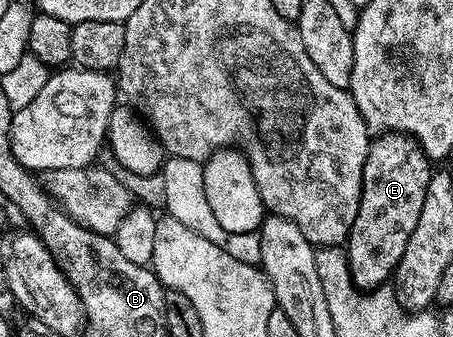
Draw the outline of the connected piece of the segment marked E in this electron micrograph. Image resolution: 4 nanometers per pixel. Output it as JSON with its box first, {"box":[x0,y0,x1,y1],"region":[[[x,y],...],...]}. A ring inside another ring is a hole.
{"box":[344,134,431,288],"region":[[[382,134],[371,143],[362,167],[362,201],[344,245],[355,288],[380,288],[393,277],[420,217],[431,173],[431,161],[415,139],[405,134]]]}

